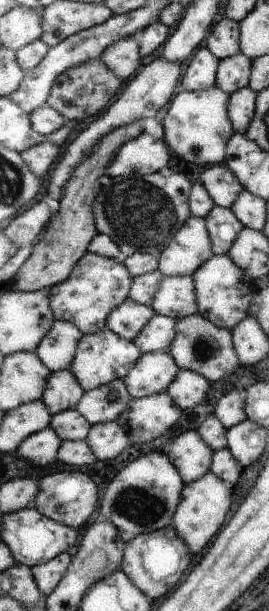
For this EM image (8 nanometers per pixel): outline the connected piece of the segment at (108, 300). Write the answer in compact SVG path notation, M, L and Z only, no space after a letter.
M89 252L76 266L68 281L49 291L56 320L74 322L86 335L100 333L108 328L111 313L130 299L134 281L135 278L125 263Z

